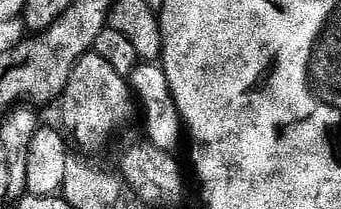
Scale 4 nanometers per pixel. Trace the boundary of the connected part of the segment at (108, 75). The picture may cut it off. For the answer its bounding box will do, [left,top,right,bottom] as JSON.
[60,51,135,153]

